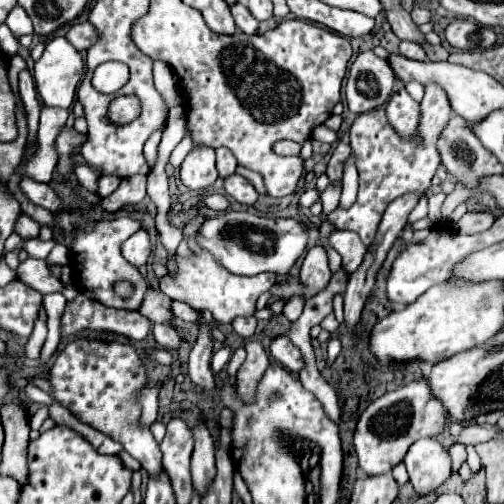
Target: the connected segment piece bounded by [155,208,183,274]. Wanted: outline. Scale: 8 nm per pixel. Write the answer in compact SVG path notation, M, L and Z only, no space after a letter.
M158 212L155 217L156 228L160 235L161 243L168 253L167 268L171 274L176 272L177 248L183 238L182 231L167 219L168 212Z

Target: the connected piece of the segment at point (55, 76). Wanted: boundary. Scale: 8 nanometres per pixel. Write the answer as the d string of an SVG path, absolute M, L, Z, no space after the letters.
M64 36L52 38L46 44L42 58L34 64L34 80L38 96L46 106L70 108L76 96L76 86L84 74L84 60Z

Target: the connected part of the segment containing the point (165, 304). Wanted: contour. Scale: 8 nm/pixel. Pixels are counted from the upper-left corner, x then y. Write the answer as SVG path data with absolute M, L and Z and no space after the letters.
M148 288L144 294L144 300L142 300L142 306L140 306L140 314L150 318L154 324L166 324L166 326L172 326L174 330L178 330L174 326L174 314L170 310L170 302L172 300L162 290Z

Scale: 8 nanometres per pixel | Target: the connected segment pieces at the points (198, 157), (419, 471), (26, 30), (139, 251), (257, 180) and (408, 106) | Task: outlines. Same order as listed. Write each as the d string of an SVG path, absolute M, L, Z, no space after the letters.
M194 146L180 166L180 180L190 190L202 190L216 182L218 172L214 168L214 148Z
M420 438L404 456L410 482L418 494L436 490L450 476L450 458L446 448L434 438Z
M16 6L16 8L8 14L6 24L8 24L8 28L12 30L12 34L14 34L16 38L22 36L22 34L34 34L30 16L26 16L26 12L24 12L20 6Z
M138 230L122 244L122 256L132 266L144 266L148 262L150 252L152 252L152 244L150 244L150 236L146 230Z
M238 166L238 168L236 168L236 172L238 172L240 176L244 176L244 178L248 178L248 180L254 184L254 188L256 188L260 194L266 194L266 190L264 190L264 184L262 184L262 178L260 178L256 172L252 172L252 170L244 168L244 166Z
M406 88L394 92L386 104L386 114L394 130L410 140L416 134L418 118L420 118L420 104L412 100L412 96L406 92Z

